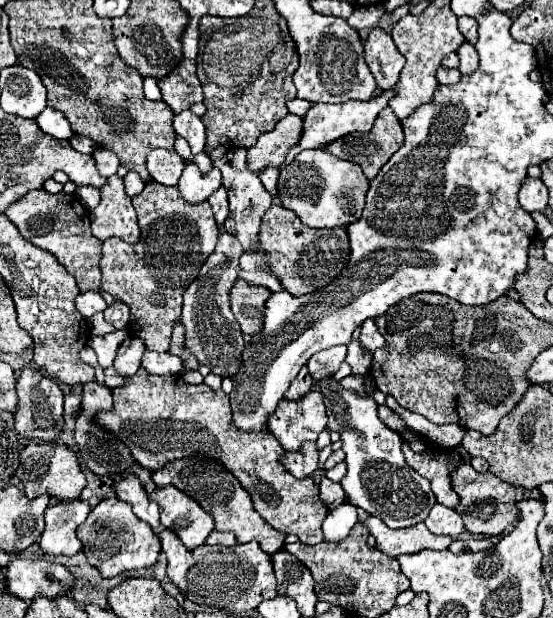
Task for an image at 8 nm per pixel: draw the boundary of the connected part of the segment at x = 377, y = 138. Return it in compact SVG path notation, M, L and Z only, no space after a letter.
M386 106L378 114L370 132L356 132L352 136L344 136L344 140L328 144L326 150L330 154L336 154L338 158L358 164L366 178L372 180L380 172L380 168L390 160L390 156L400 150L400 144L404 144L400 120L394 116L392 108Z

